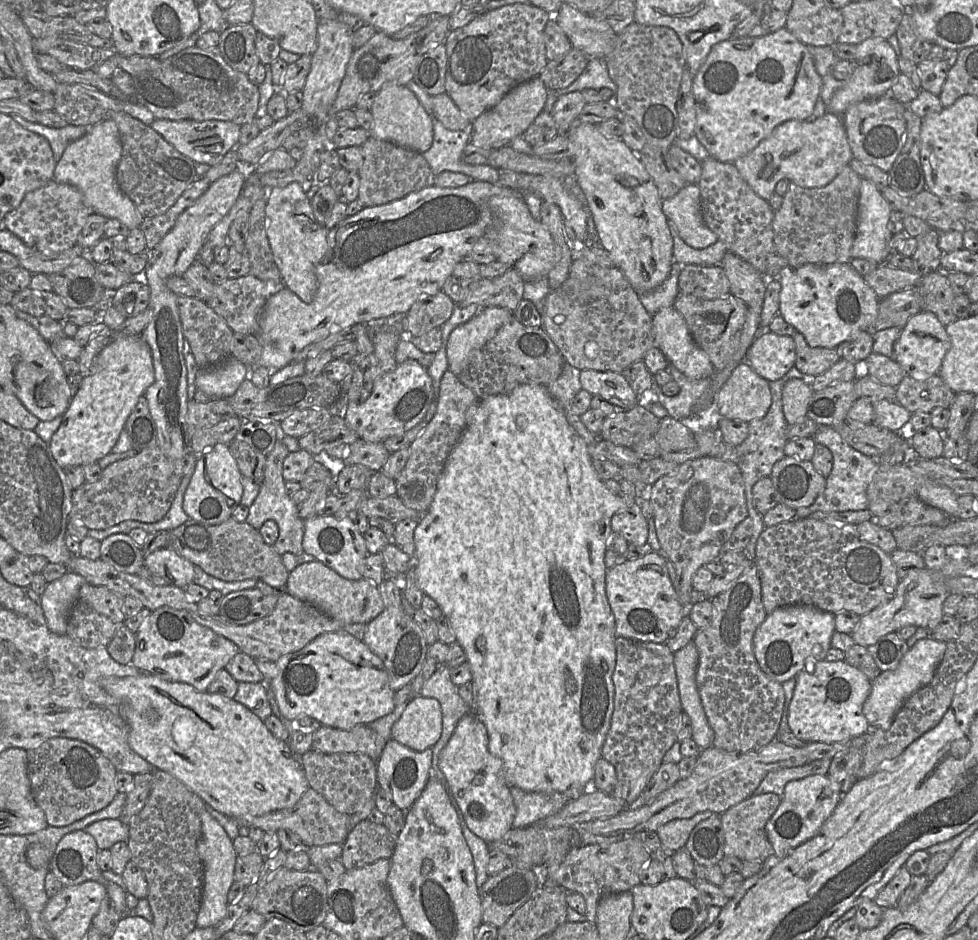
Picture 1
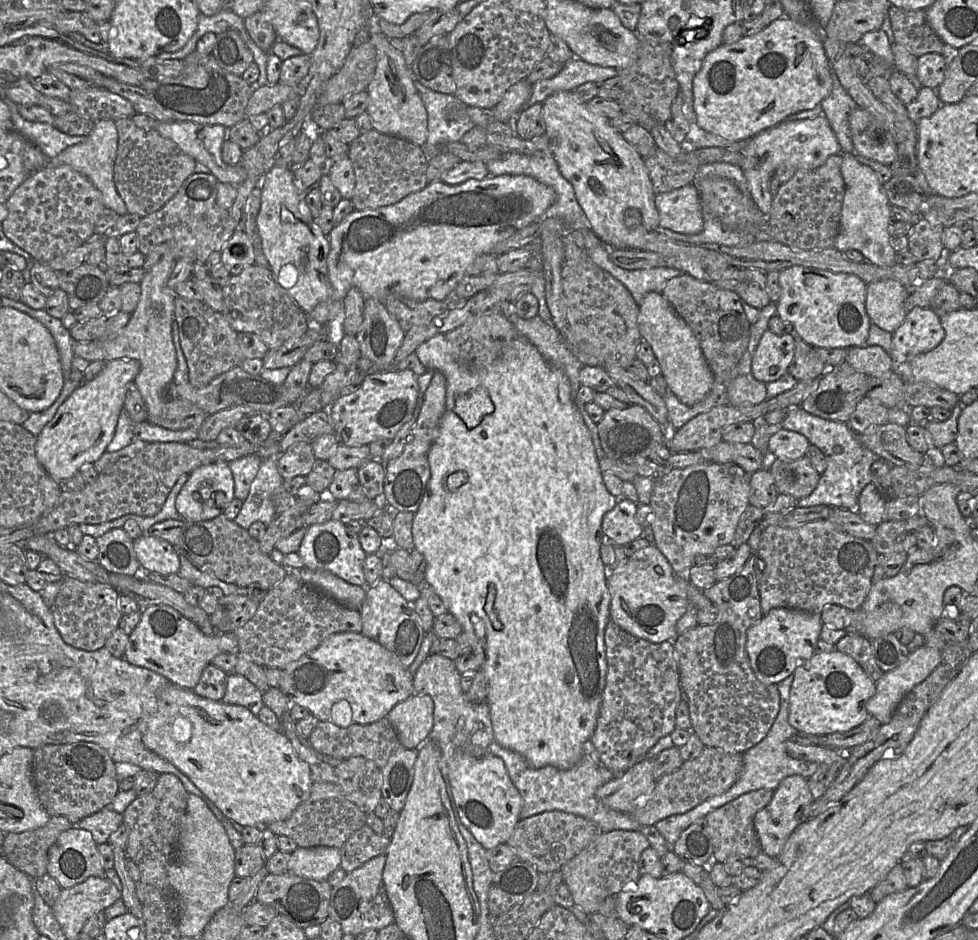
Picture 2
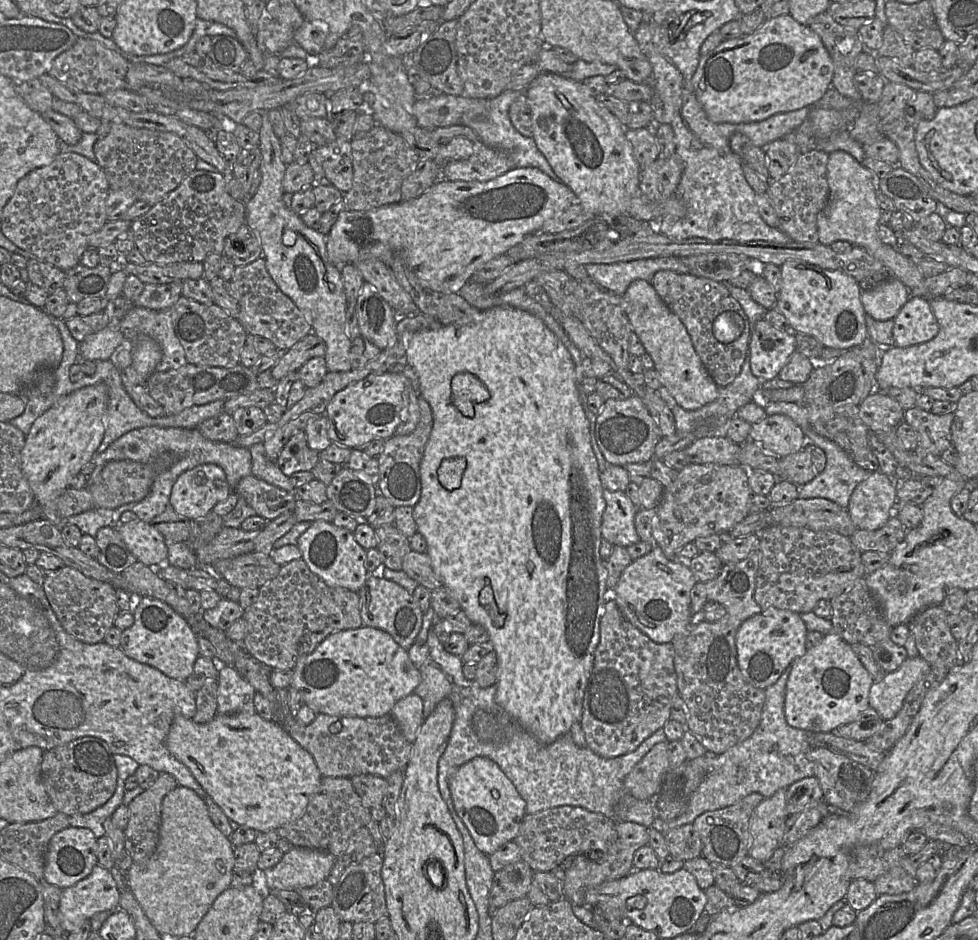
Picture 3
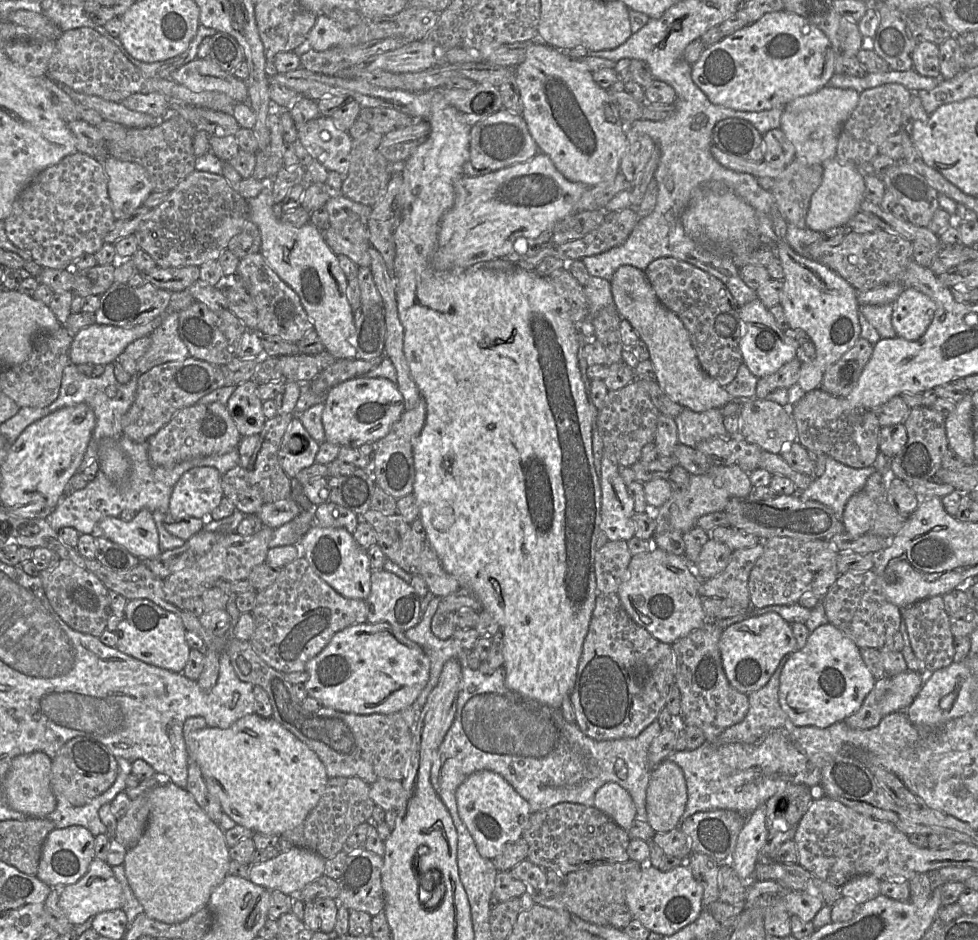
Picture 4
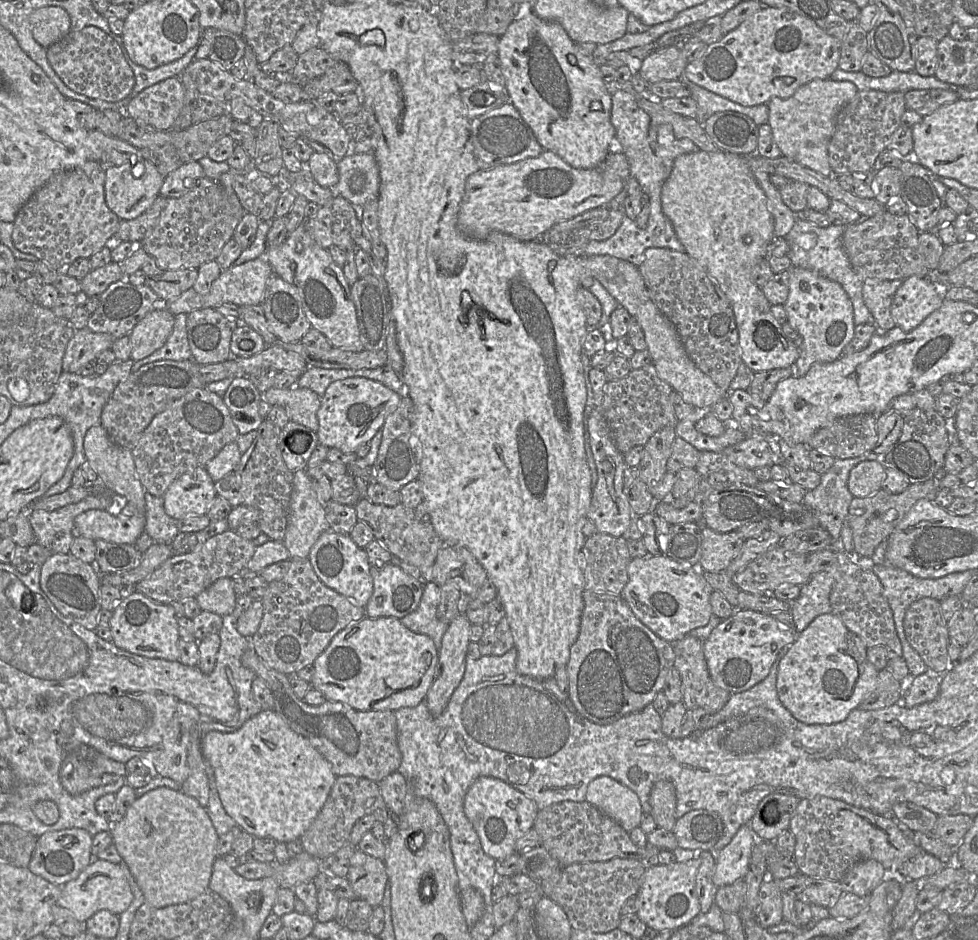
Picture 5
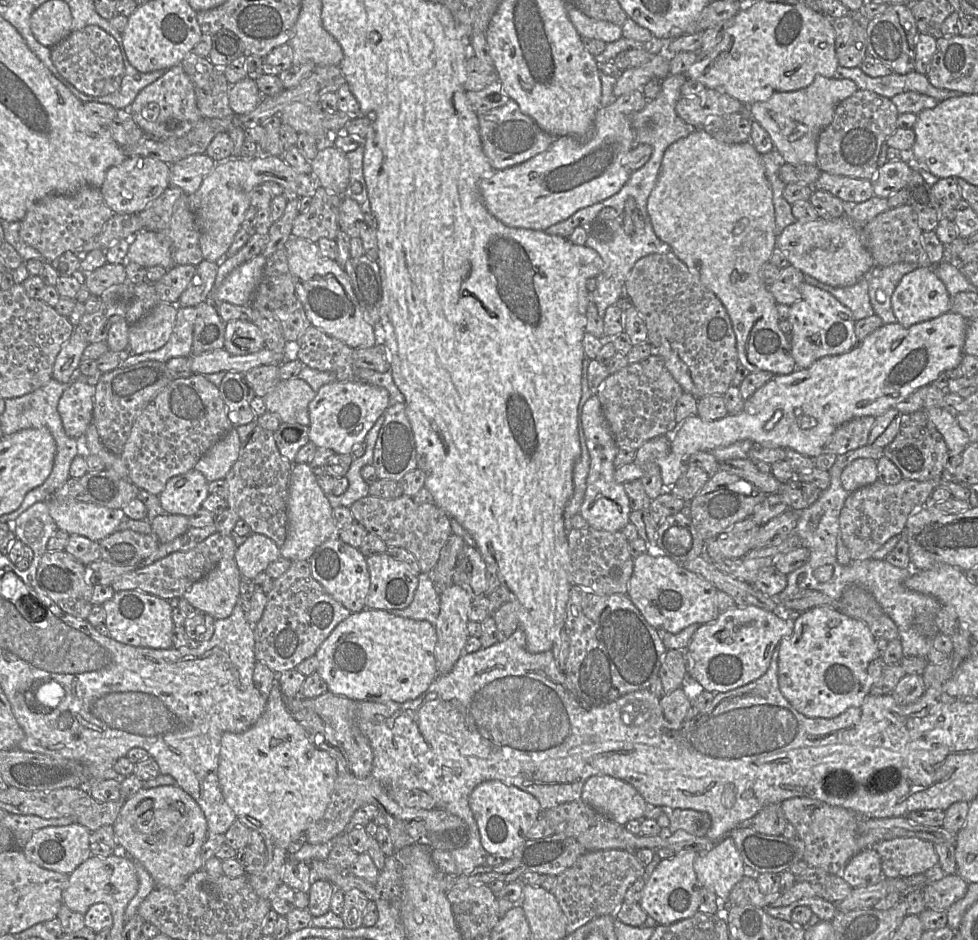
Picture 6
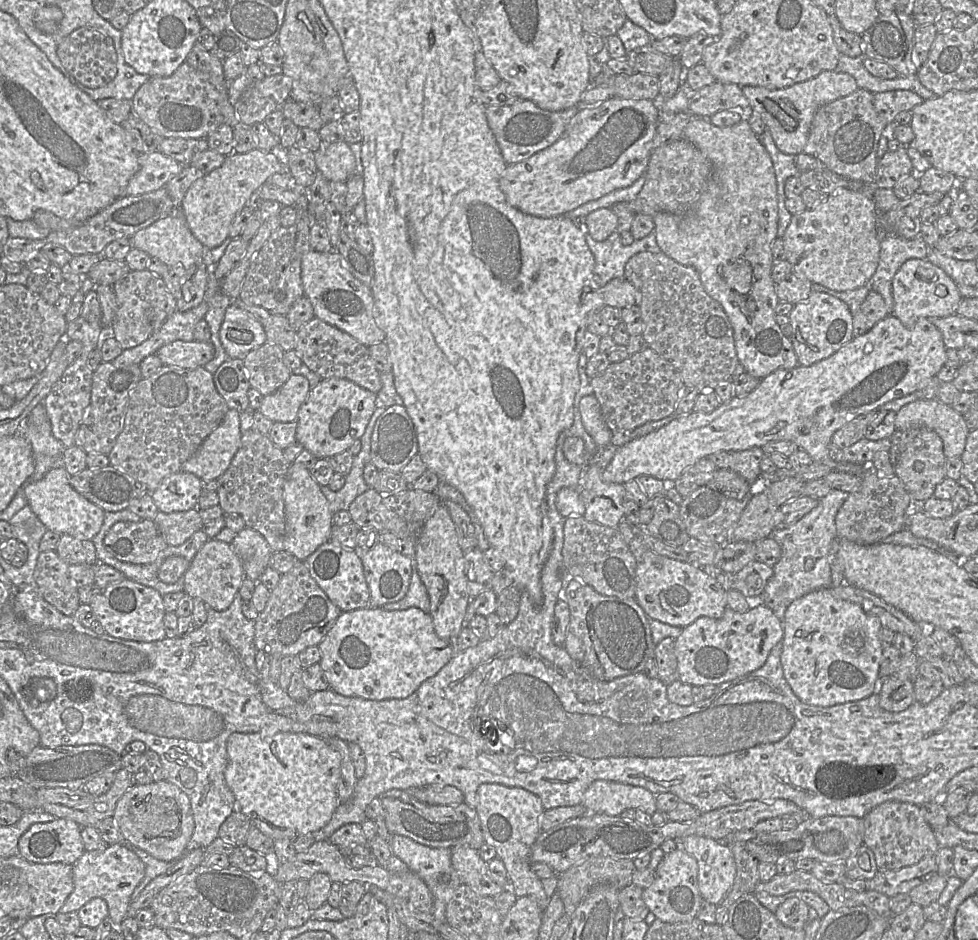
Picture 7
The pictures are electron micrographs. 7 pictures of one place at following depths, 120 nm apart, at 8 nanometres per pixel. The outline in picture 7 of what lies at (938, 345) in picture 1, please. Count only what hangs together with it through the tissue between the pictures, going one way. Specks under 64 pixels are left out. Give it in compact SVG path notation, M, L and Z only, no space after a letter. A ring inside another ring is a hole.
M911 258L904 262L892 281L893 314L904 325L913 325L919 318L954 315L962 299L958 285L938 266L926 258Z

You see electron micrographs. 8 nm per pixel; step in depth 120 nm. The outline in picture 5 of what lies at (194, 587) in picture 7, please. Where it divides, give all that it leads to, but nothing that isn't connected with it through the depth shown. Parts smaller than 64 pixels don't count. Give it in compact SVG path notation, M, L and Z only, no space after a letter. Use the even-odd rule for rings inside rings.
M220 578L199 593L195 599L202 611L226 616L235 610L236 598L233 579Z

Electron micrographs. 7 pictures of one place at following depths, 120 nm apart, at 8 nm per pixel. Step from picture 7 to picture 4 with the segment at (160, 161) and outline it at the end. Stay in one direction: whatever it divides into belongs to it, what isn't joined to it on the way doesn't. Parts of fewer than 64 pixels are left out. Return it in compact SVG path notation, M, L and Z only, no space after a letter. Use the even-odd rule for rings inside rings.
M108 157L103 162L115 219L128 217L153 192L147 170L138 163Z

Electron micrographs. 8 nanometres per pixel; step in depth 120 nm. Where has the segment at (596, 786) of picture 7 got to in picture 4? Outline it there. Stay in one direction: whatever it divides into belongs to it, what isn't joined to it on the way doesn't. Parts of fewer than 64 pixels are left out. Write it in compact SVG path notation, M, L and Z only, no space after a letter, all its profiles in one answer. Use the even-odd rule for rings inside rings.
M614 782L606 783L597 790L594 808L606 814L625 831L631 828L636 817L636 805L630 793Z

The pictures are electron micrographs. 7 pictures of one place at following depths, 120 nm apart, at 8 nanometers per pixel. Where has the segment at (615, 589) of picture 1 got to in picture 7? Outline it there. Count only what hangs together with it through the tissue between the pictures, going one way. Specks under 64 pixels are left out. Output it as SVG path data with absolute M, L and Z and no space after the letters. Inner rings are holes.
M648 550L637 563L635 599L650 619L672 626L684 628L700 617L719 619L727 608L727 591L713 575L714 571L720 570L699 567Z

